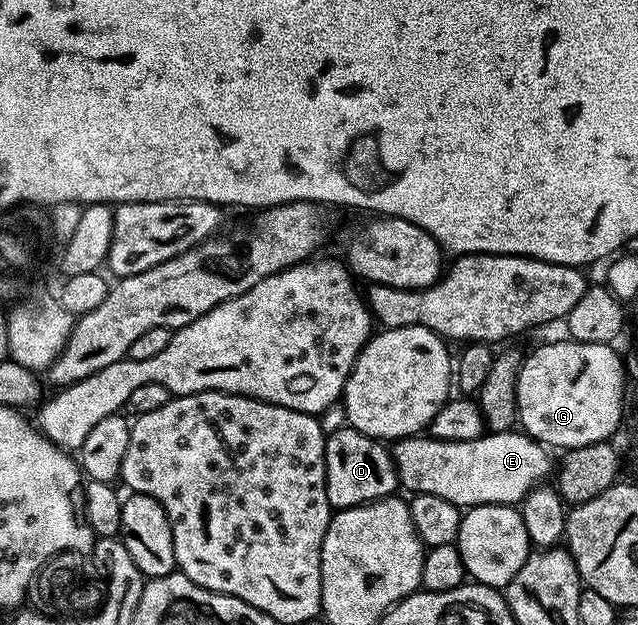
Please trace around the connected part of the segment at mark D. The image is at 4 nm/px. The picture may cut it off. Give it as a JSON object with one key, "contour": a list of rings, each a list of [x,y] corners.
{"contour":[[[342,425],[339,431],[330,431],[326,437],[326,492],[331,508],[359,507],[362,503],[375,503],[399,490],[398,470],[394,467],[391,448],[385,442],[373,439]]]}

